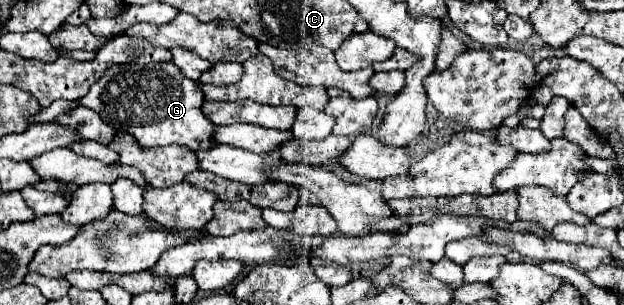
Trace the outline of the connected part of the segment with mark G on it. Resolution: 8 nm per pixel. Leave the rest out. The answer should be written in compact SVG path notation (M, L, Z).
M174 62L160 64L118 64L110 68L90 92L76 104L66 100L56 100L52 106L42 108L38 114L30 116L28 122L40 124L50 122L54 116L60 116L62 110L70 106L86 106L102 116L106 124L116 128L122 134L132 134L142 146L168 146L182 144L190 146L194 152L212 148L214 124L202 114L204 96L198 88L198 82L186 78Z

